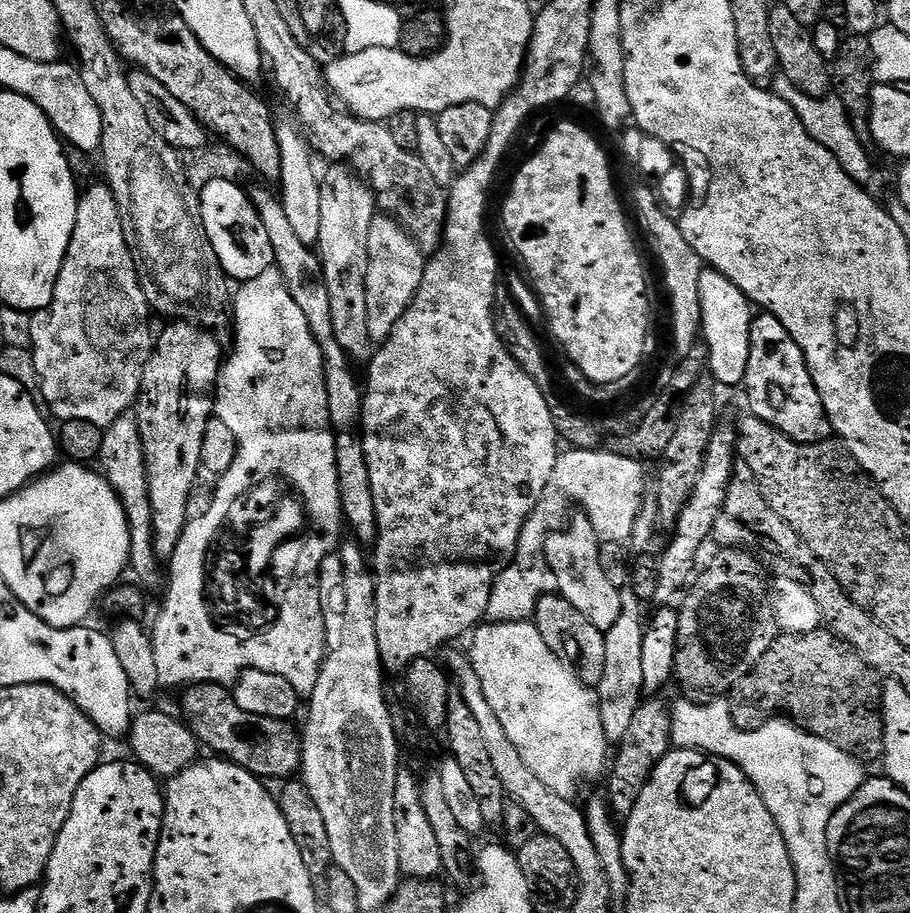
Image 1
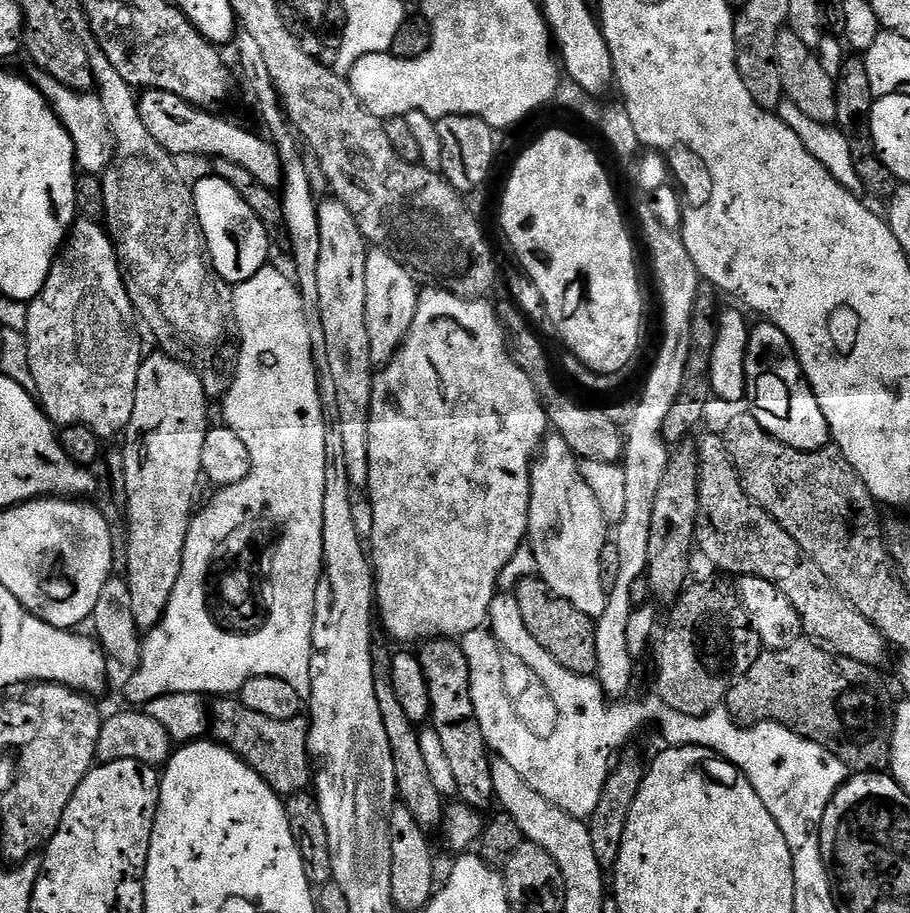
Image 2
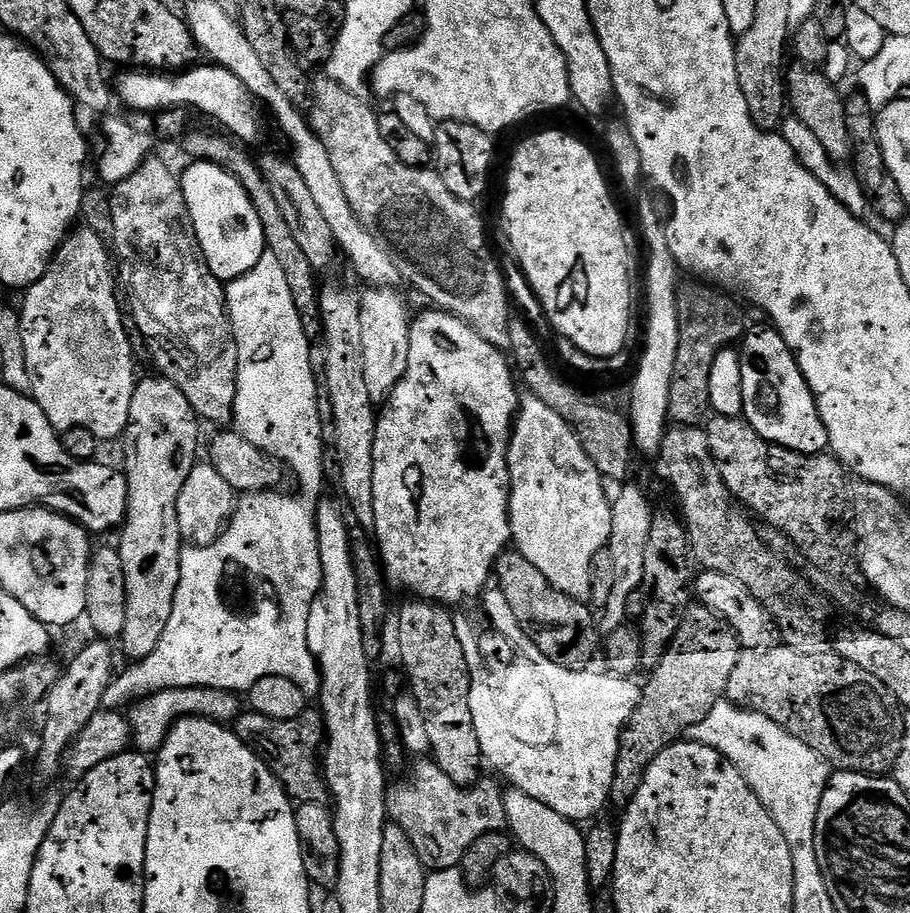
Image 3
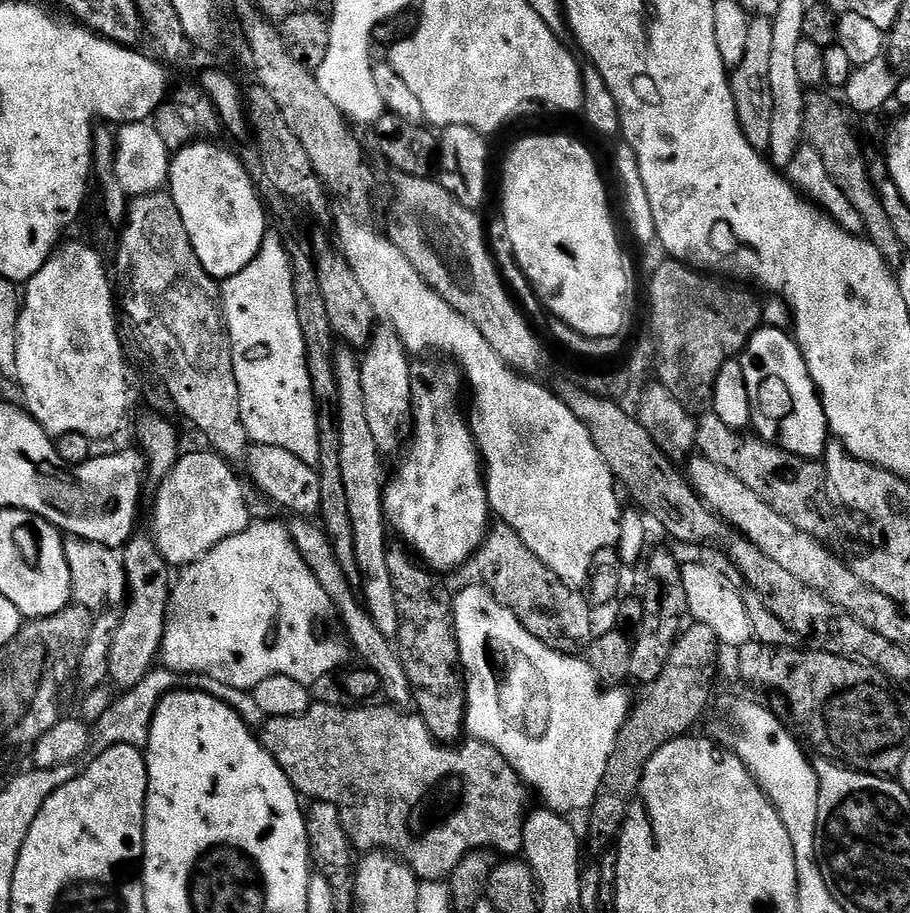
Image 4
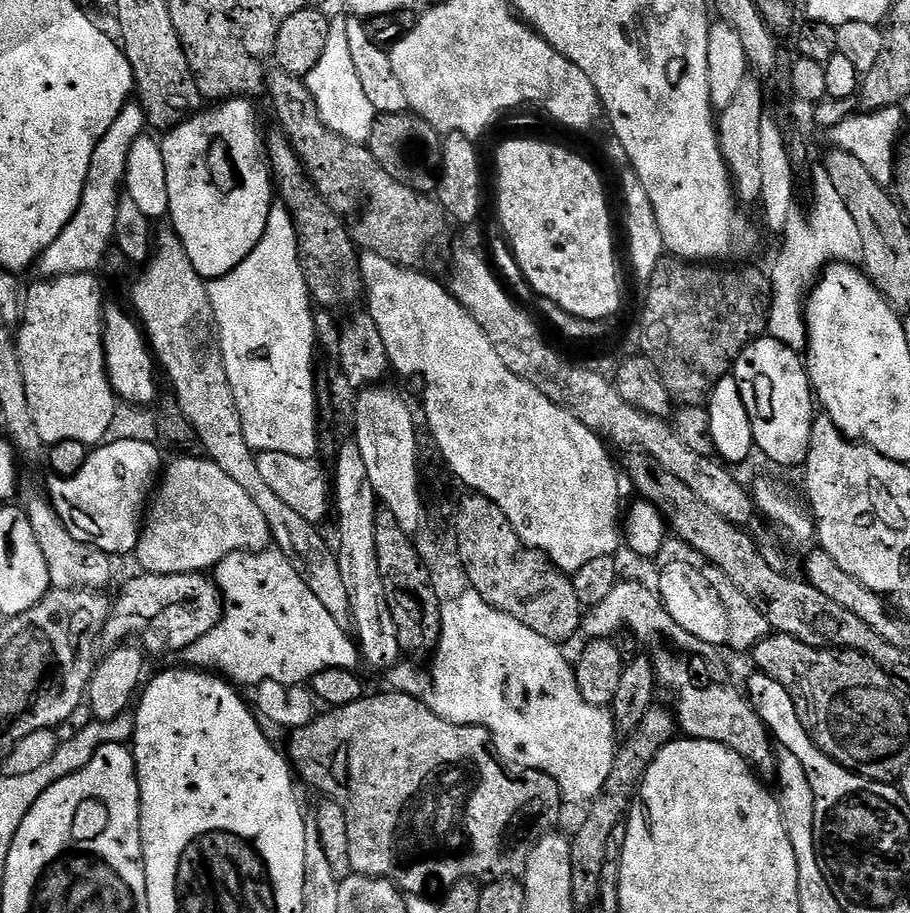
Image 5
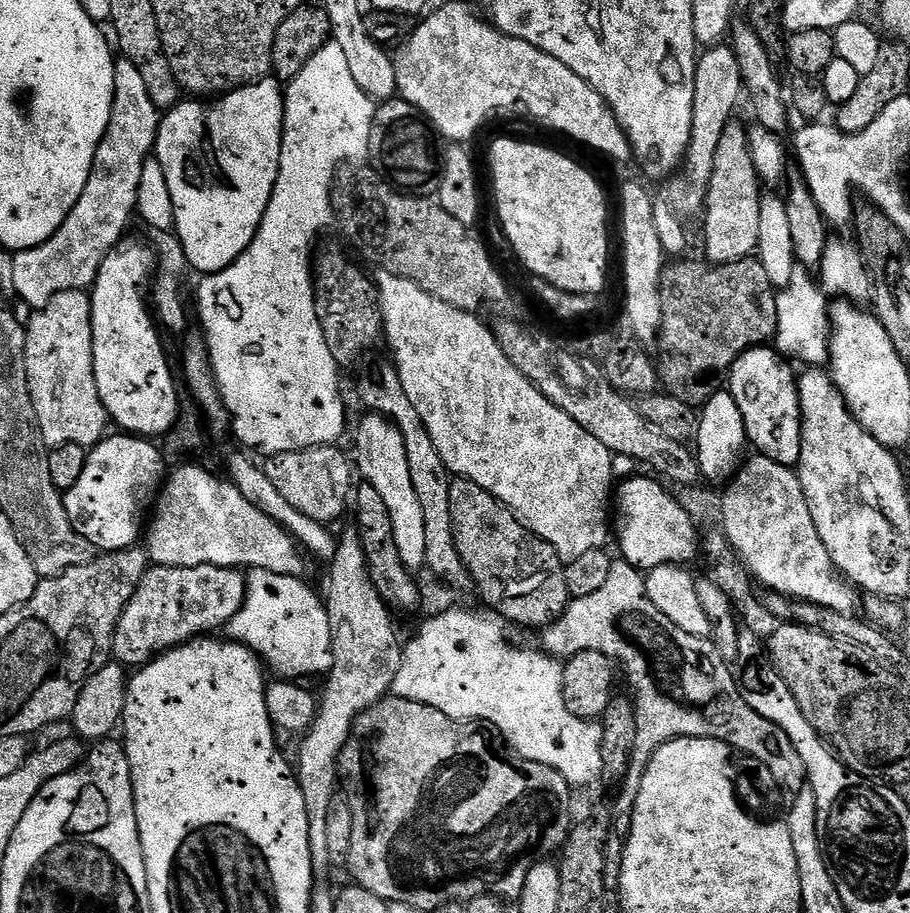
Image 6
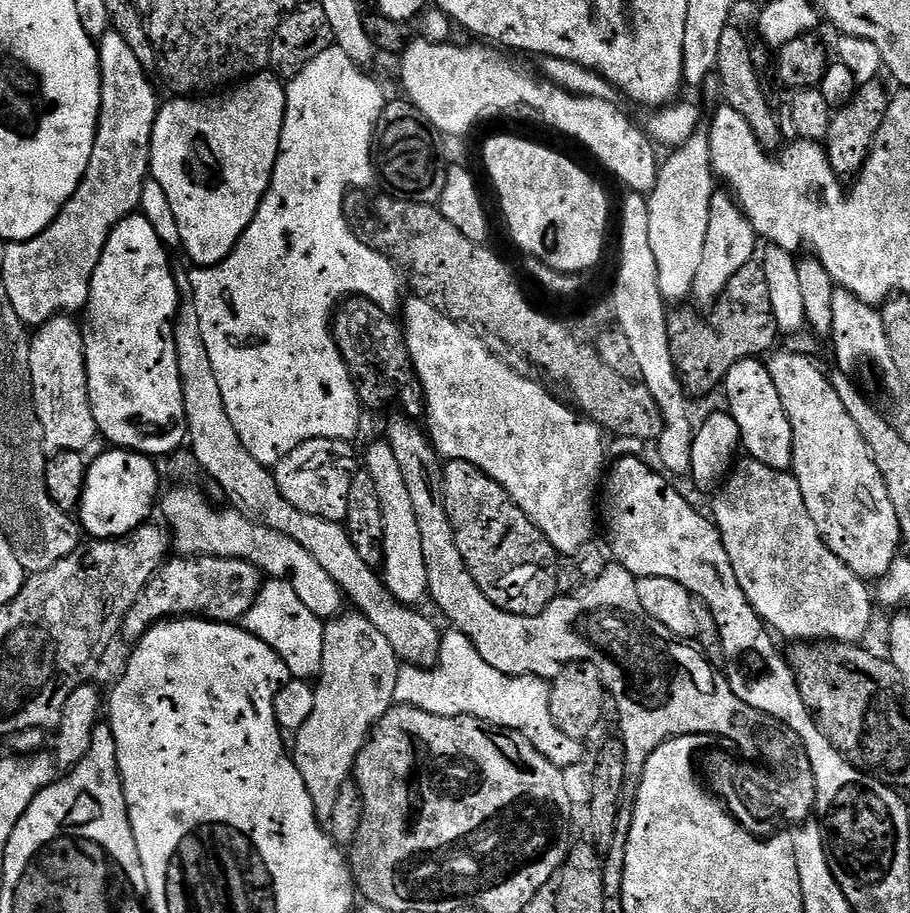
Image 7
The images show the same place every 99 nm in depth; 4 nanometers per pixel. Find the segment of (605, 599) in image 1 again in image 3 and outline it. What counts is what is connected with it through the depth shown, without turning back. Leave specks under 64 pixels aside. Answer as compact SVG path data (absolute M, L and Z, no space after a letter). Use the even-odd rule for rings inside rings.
M531 394L521 399L520 410L512 425L512 436L508 440L508 469L512 479L508 486L508 521L515 551L521 552L526 562L538 566L538 570L546 574L550 586L570 598L587 601L594 554L608 547L610 538L612 506L610 498L604 493L605 477L600 475L594 462L590 462L582 442L566 418Z

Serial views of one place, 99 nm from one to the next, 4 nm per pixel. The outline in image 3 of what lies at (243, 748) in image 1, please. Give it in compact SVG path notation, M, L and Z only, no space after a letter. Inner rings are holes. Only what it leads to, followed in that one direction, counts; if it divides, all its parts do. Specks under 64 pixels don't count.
M244 710L234 721L234 731L236 737L268 765L268 769L276 775L284 791L296 804L322 804L329 799L322 771L322 749L326 744L326 733L324 717L319 711L305 710L296 720L275 720Z

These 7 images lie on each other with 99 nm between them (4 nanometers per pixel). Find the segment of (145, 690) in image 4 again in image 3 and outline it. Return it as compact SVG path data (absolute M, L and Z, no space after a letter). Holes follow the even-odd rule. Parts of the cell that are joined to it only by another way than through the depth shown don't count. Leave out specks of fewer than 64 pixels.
M202 686L162 690L158 694L147 696L145 700L138 700L131 705L132 738L139 751L145 754L156 754L166 742L170 730L182 718L197 716L228 726L239 718L241 711L242 700L235 692L218 690L217 688L203 688Z

